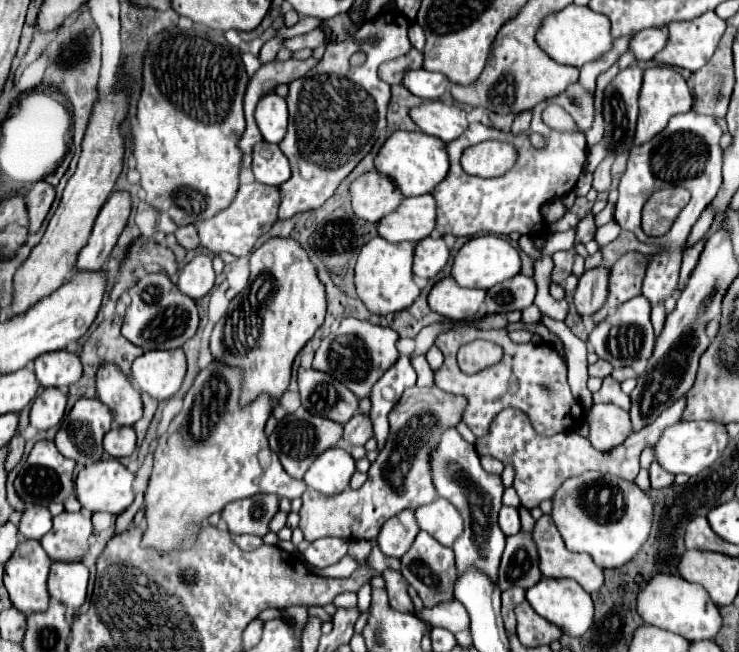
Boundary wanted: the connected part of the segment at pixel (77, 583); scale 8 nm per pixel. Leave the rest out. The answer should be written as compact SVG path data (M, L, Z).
M53 563L49 573L49 595L61 601L69 611L85 603L89 569L83 563Z

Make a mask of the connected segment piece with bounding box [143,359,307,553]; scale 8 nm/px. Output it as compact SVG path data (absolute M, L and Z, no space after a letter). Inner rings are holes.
M213 359L199 371L193 387L183 399L183 409L171 421L167 433L159 437L155 449L153 473L145 491L147 531L143 535L143 547L153 547L163 553L189 547L197 535L197 527L231 501L247 499L257 493L295 499L307 489L303 481L285 473L263 433L275 399L259 395L255 401L241 405L241 387L241 367L227 367L227 363ZM193 411L199 411L199 425L205 437L195 439L191 433L195 419Z

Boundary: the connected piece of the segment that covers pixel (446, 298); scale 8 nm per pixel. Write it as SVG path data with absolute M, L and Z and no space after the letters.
M445 277L431 289L429 307L451 321L461 321L477 317L483 309L483 299L483 289L461 287L453 277Z

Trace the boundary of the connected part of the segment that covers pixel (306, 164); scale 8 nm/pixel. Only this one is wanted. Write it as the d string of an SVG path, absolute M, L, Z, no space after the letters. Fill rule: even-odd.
M383 11L377 17L365 21L359 27L359 31L353 33L351 39L345 39L341 43L327 43L325 55L317 63L317 67L313 67L313 71L309 71L305 77L301 77L301 79L293 81L293 85L289 85L289 95L287 95L289 129L287 129L285 143L279 143L279 147L285 153L285 157L289 159L293 175L289 181L285 181L279 187L281 199L283 199L281 207L279 207L279 219L293 217L299 211L319 209L335 193L339 183L371 151L371 147L379 139L379 133L385 129L385 113L387 113L387 105L389 105L389 97L391 97L389 85L377 77L377 69L381 63L403 57L411 51L407 29L409 29L409 19L405 15L401 15L399 11ZM373 33L377 33L377 37L379 37L377 47L359 47L357 41L363 41L363 37L369 37ZM357 51L363 51L367 55L367 59L363 65L353 67L349 59Z

